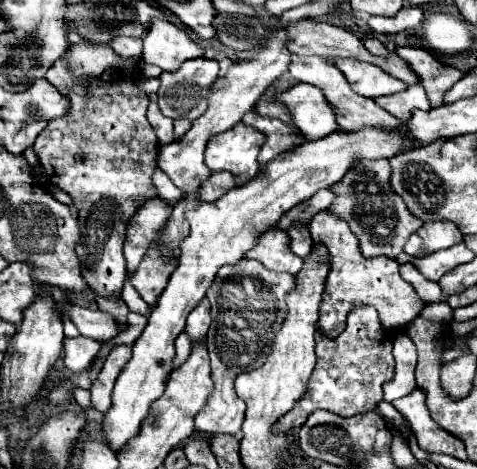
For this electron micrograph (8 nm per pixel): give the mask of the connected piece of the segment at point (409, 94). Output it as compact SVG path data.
M412 85L412 87L404 89L402 93L378 97L376 103L380 103L382 109L386 109L390 115L398 117L400 121L408 119L408 115L412 115L414 109L422 109L422 111L430 109L430 103L424 95L424 87L420 87L420 85Z

